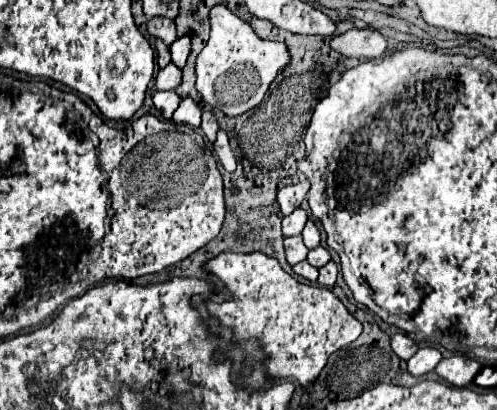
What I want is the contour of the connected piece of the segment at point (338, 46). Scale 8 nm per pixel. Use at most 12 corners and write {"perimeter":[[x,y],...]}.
{"perimeter":[[373,28],[333,36],[331,48],[347,58],[379,58],[387,40]]}

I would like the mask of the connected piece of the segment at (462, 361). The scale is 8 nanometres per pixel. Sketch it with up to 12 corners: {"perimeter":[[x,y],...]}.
{"perimeter":[[465,354],[443,358],[435,372],[453,386],[471,384],[481,370]]}

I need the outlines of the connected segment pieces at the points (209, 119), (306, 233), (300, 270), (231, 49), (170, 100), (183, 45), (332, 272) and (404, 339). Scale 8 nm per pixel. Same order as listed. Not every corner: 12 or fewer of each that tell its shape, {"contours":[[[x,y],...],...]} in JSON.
{"contours":[[[203,112],[201,130],[215,140],[219,124],[211,112]],[[307,220],[301,236],[307,248],[319,246],[319,230]],[[307,260],[293,266],[293,272],[311,280],[317,280],[317,268]],[[223,4],[195,60],[209,106],[239,116],[261,104],[291,56]],[[173,90],[155,92],[153,104],[165,120],[173,116],[181,98]],[[187,36],[177,38],[169,46],[171,62],[177,68],[185,66],[191,52]],[[331,260],[319,268],[321,286],[333,286],[337,280],[337,266]],[[397,332],[391,338],[393,352],[409,360],[419,348],[417,344]]]}

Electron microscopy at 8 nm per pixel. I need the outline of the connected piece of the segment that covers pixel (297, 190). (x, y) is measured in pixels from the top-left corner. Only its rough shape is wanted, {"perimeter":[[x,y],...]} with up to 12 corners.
{"perimeter":[[307,180],[281,188],[277,194],[287,216],[299,208],[307,192]]}

